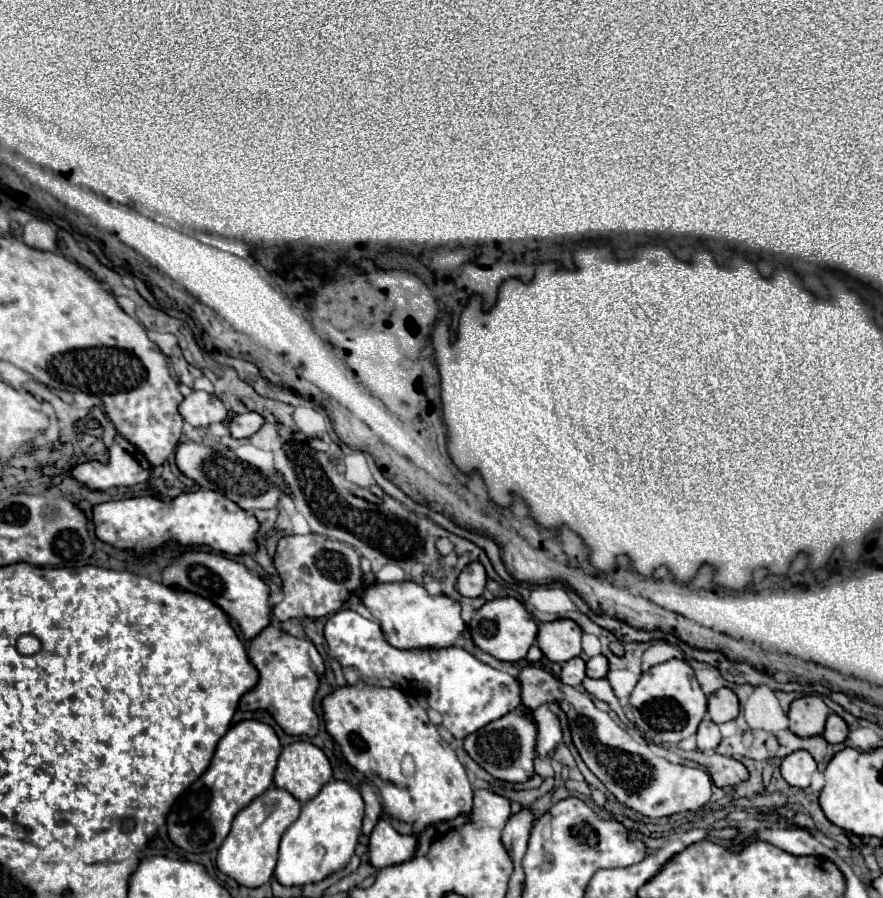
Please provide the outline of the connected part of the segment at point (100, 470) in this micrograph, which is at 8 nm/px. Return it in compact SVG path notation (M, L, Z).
M118 434L110 446L108 464L86 462L76 466L72 476L92 490L104 490L147 481L148 468L150 466L142 458L142 452Z

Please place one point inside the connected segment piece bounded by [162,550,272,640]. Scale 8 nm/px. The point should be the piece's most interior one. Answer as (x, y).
(244, 597)

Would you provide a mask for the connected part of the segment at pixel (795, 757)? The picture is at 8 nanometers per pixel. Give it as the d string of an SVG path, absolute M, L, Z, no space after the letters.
M798 750L798 752L788 754L782 760L782 766L780 766L782 778L790 786L796 786L796 788L808 788L810 786L810 778L816 772L816 768L818 766L812 760L812 754L810 752L804 752L804 750Z

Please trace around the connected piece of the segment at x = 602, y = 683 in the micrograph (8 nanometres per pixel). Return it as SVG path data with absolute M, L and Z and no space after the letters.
M584 678L584 682L582 682L582 686L594 696L594 698L598 698L598 700L604 700L604 702L608 702L610 704L610 708L624 720L624 712L622 712L622 706L620 706L620 702L618 702L618 698L614 696L614 692L612 692L612 686L610 686L610 682L608 680L594 680L594 678Z

